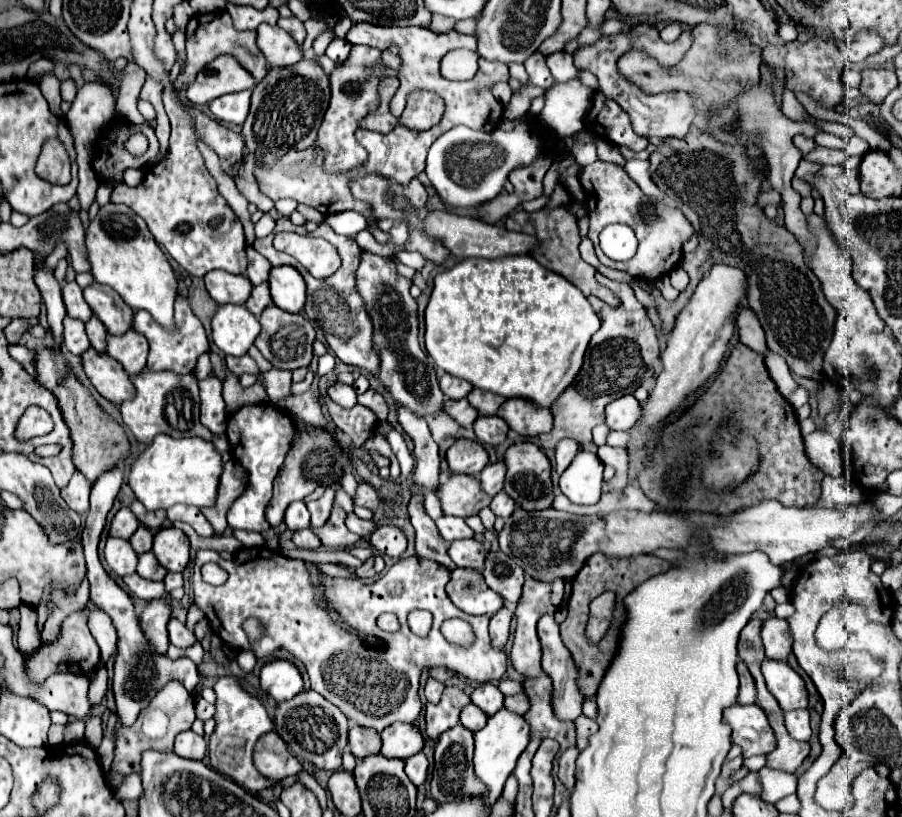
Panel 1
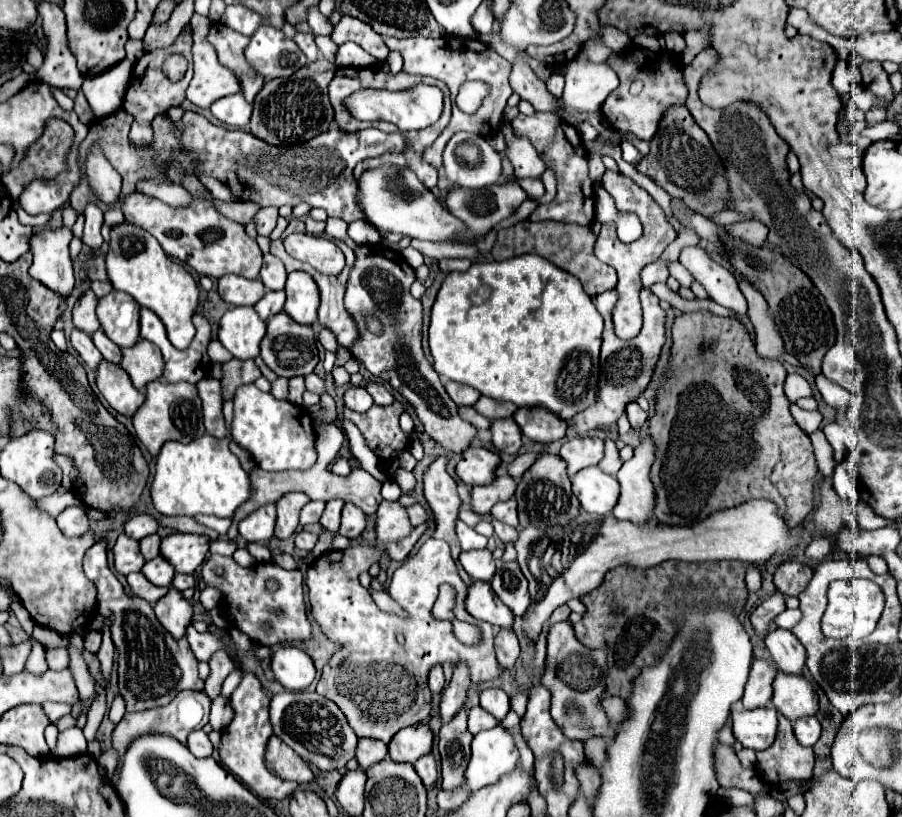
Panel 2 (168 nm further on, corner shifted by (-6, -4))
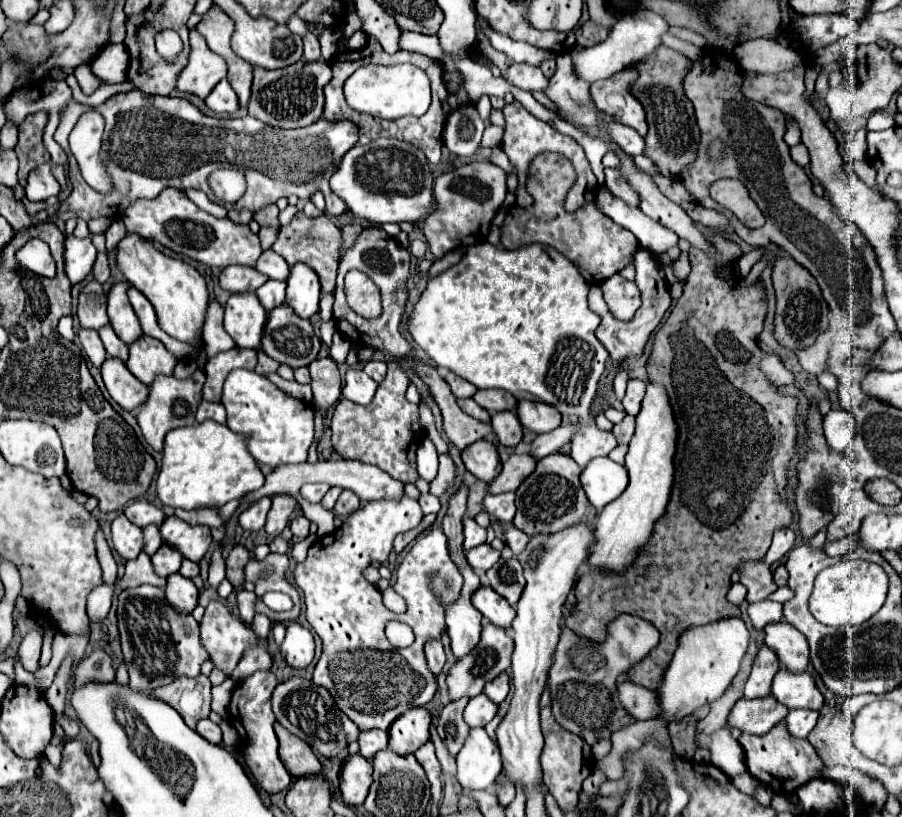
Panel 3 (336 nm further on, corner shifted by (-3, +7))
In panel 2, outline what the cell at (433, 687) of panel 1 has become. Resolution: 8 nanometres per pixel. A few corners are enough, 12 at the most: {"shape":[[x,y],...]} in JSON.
{"shape":[[440,665],[432,667],[428,675],[430,691],[444,689],[444,675]]}

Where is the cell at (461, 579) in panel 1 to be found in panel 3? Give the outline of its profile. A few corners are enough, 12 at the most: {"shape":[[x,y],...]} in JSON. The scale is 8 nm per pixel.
{"shape":[[489,586],[473,594],[473,606],[495,626],[509,628],[515,610]]}

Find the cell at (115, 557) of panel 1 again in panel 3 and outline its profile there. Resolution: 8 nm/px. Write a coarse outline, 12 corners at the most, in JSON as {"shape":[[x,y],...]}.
{"shape":[[119,514],[111,524],[113,546],[125,560],[143,550],[139,526]]}

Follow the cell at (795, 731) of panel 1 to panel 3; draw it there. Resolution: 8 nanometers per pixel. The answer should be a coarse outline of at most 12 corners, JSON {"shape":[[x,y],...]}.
{"shape":[[789,710],[787,730],[807,738],[815,728],[819,712]]}

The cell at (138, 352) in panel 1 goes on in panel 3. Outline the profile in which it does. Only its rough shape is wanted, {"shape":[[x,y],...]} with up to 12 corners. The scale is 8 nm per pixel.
{"shape":[[151,336],[129,346],[127,368],[147,386],[177,358]]}

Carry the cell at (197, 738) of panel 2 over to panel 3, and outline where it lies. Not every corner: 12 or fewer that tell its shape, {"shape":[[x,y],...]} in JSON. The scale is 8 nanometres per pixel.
{"shape":[[209,718],[197,724],[197,732],[213,744],[223,738],[219,724]]}

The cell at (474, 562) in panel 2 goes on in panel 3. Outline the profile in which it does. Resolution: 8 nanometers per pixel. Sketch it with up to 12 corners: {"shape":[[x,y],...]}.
{"shape":[[491,544],[469,550],[473,570],[487,572],[501,558]]}

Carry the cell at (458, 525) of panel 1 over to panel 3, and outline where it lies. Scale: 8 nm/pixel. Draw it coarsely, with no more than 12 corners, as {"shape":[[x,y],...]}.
{"shape":[[465,516],[465,550],[487,540],[485,528]]}

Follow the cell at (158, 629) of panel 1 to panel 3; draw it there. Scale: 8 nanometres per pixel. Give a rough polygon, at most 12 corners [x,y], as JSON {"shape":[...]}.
{"shape":[[181,574],[167,578],[165,596],[183,614],[199,600],[193,580]]}

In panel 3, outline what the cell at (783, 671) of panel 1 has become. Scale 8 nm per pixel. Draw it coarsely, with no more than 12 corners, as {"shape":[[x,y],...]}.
{"shape":[[781,666],[771,694],[789,710],[821,710],[823,694],[807,674]]}

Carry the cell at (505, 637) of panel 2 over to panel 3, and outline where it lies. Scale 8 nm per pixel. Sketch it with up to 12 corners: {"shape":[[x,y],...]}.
{"shape":[[485,622],[447,674],[451,702],[481,694],[511,666],[513,638]]}

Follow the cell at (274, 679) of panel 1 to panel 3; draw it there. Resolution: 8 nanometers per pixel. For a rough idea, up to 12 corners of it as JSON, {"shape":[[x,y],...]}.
{"shape":[[287,624],[281,654],[293,668],[313,660],[313,634]]}

